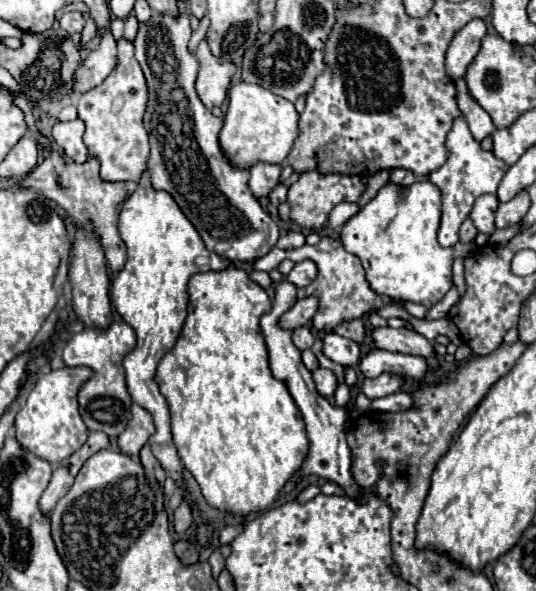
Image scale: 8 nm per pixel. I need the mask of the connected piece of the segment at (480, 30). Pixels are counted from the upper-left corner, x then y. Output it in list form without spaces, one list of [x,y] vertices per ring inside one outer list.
[[[471,20],[465,28],[461,28],[449,48],[447,48],[447,60],[445,60],[445,68],[447,74],[451,76],[451,80],[459,80],[465,76],[467,68],[473,64],[475,56],[481,50],[481,40],[485,38],[487,28],[483,20]]]

